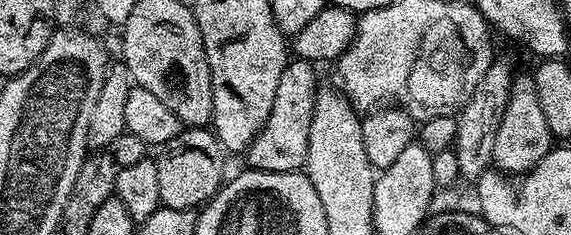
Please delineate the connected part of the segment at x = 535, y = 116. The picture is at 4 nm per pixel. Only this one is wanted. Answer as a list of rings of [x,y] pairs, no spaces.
[[[517,76],[512,82],[510,103],[502,111],[502,123],[498,123],[498,136],[494,139],[492,165],[505,175],[523,175],[531,173],[542,159],[554,148],[554,138],[550,127],[546,127],[546,115],[542,115],[542,106],[538,104],[538,95],[531,76]]]

